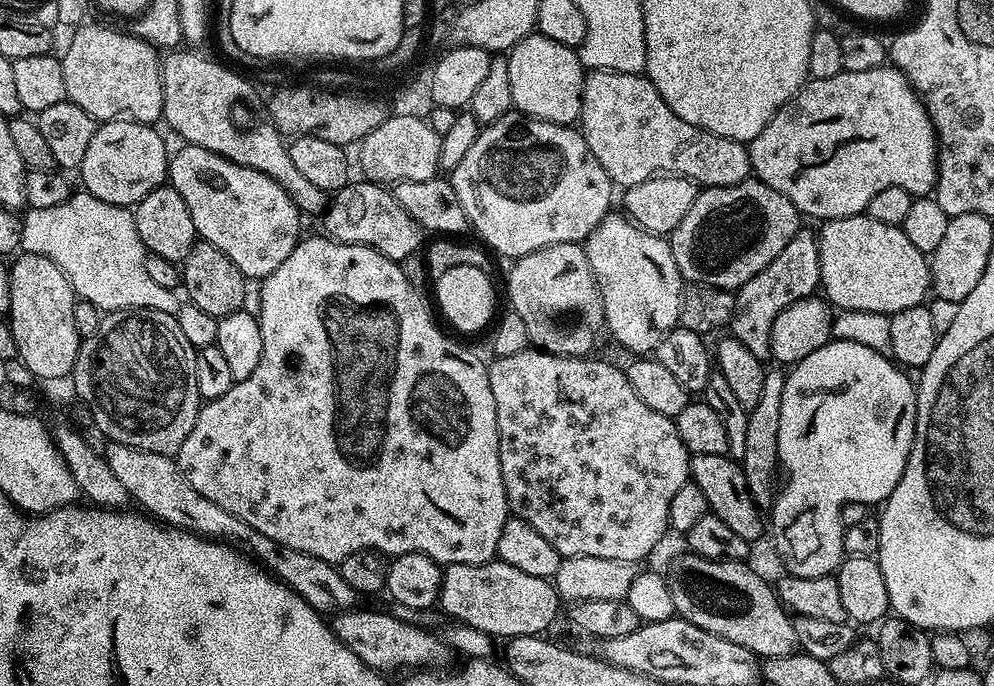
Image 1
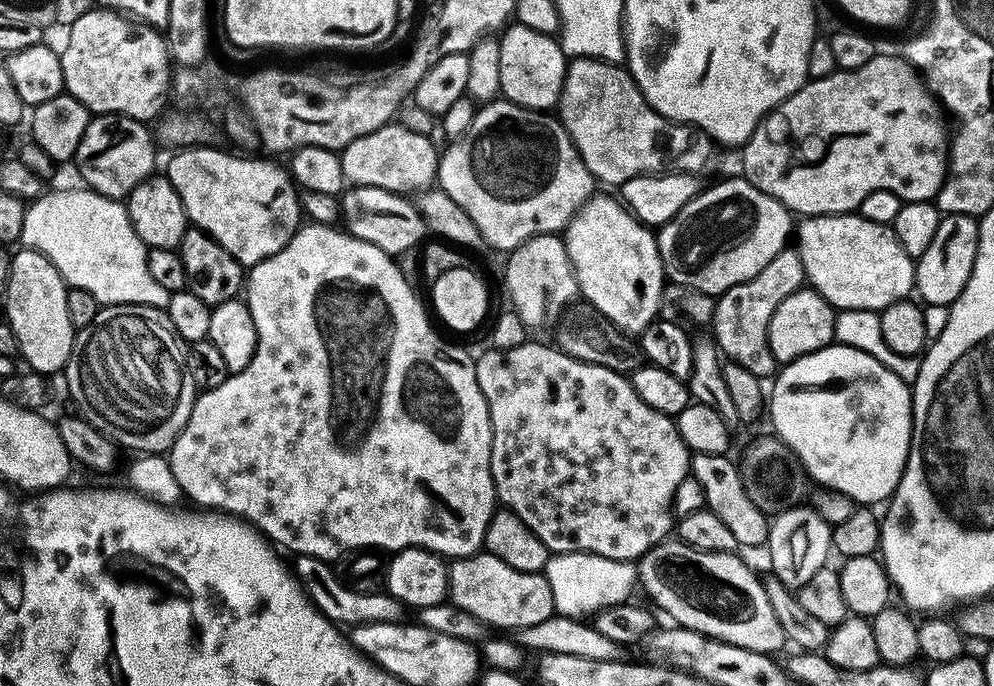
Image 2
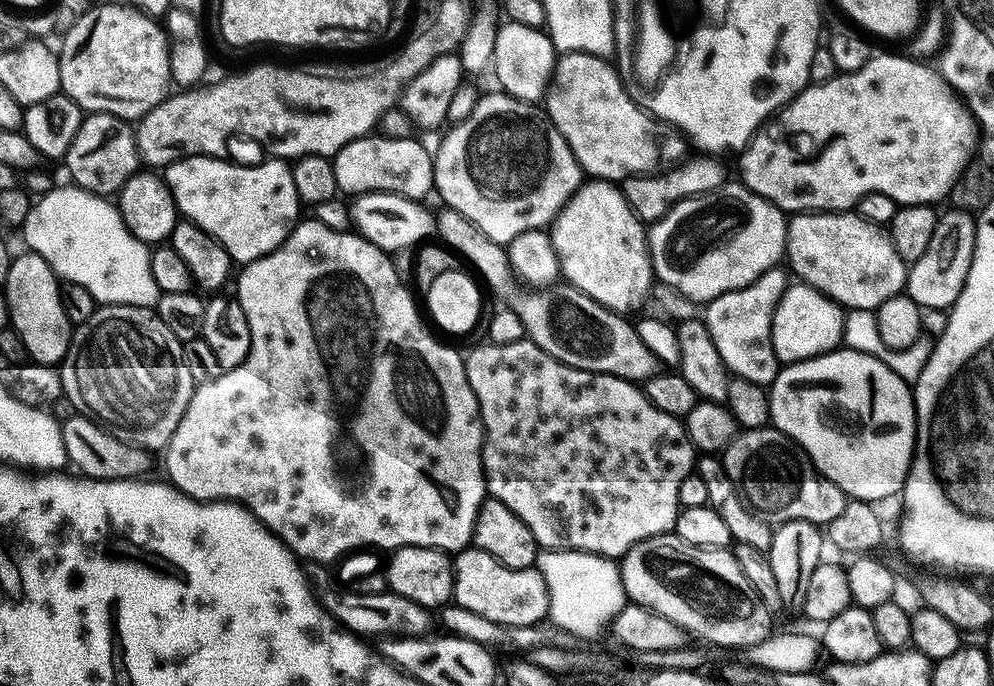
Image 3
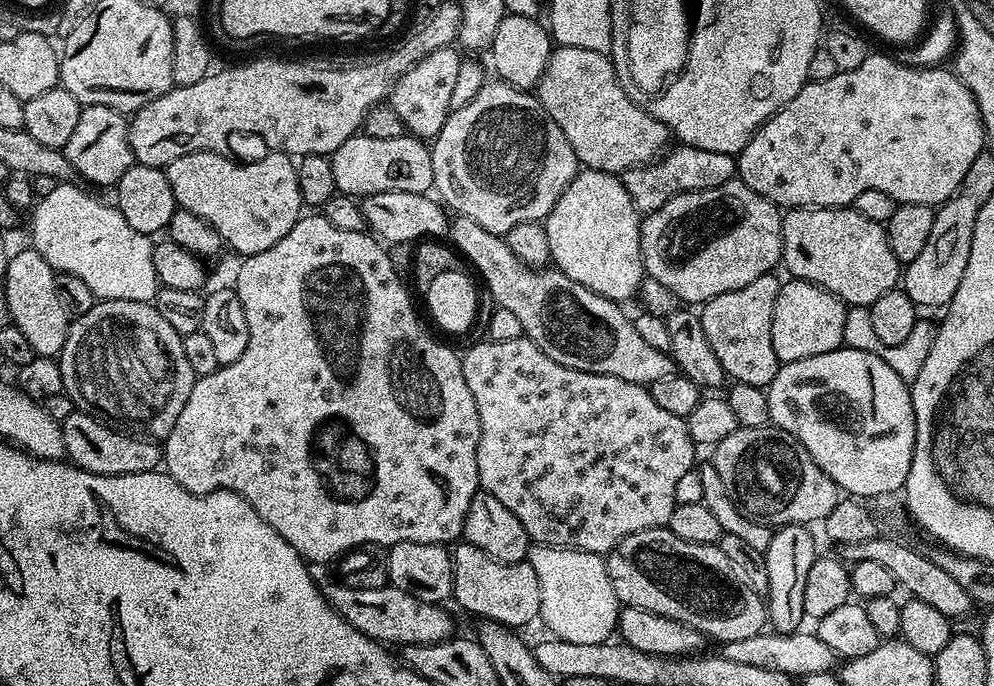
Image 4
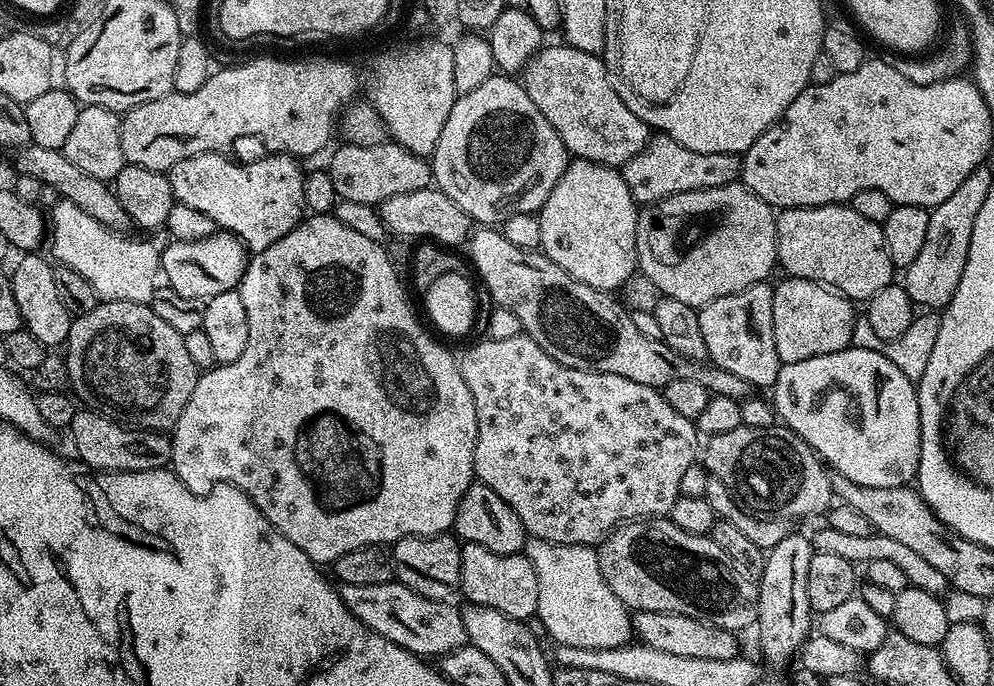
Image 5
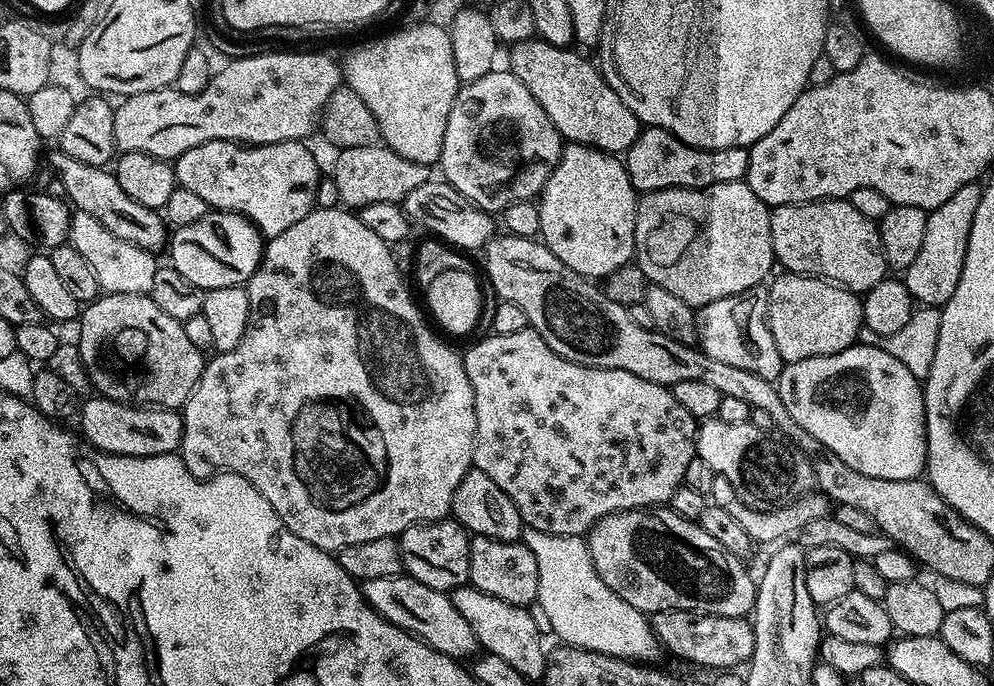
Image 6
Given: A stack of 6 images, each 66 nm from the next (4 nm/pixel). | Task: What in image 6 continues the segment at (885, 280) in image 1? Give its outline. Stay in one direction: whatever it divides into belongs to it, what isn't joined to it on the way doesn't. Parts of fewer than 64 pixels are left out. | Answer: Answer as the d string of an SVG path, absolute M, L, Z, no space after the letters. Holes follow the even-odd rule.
M847 199L775 205L770 212L770 238L775 263L789 273L819 276L857 294L869 292L886 278L877 225L862 218Z

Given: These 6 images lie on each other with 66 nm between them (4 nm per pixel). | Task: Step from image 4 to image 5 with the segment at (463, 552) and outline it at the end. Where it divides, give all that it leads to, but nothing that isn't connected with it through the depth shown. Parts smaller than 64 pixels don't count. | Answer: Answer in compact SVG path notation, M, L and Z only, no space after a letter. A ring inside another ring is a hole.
M464 544L460 550L460 587L469 604L486 606L521 622L536 616L538 606L538 578L527 555L499 556L486 546Z

